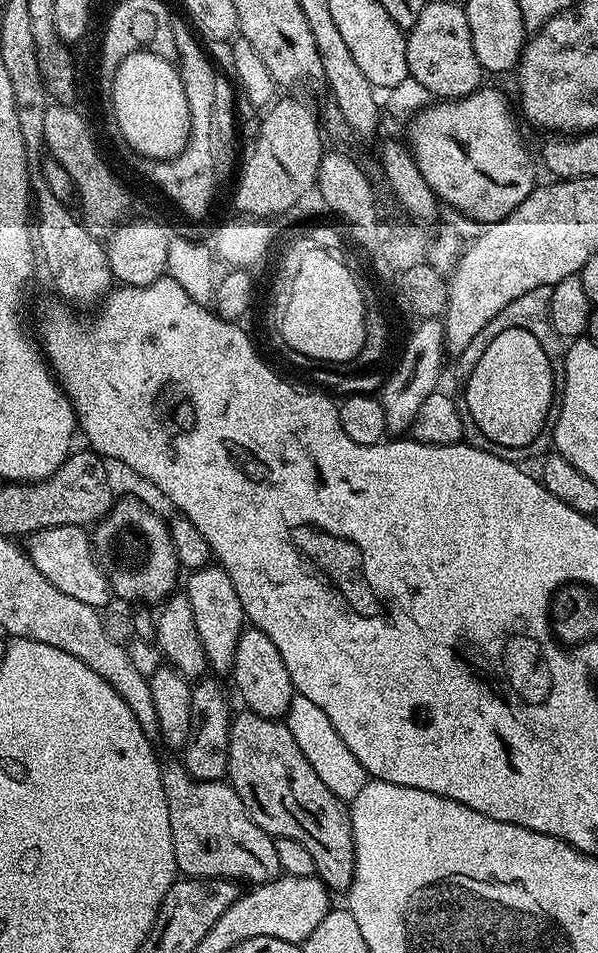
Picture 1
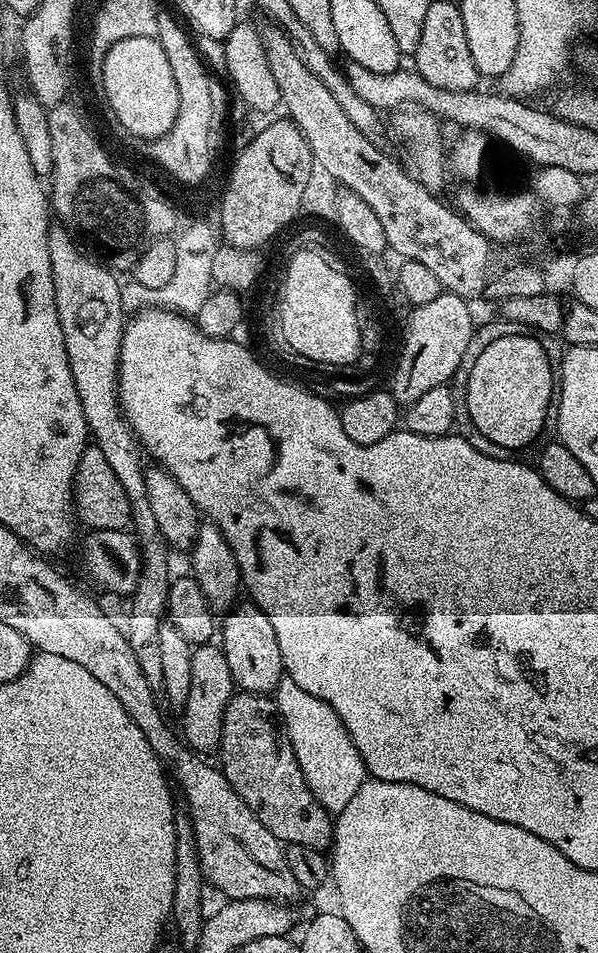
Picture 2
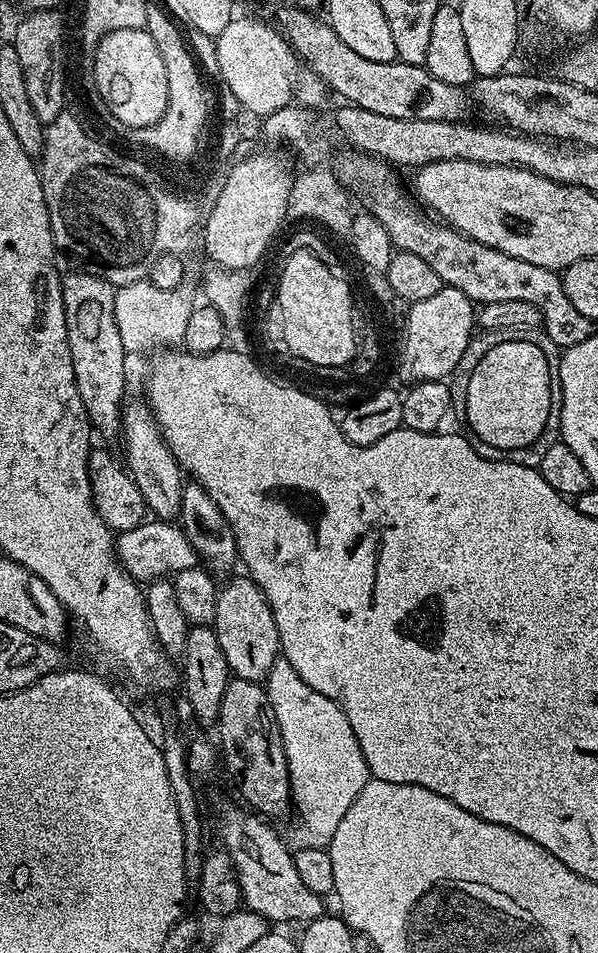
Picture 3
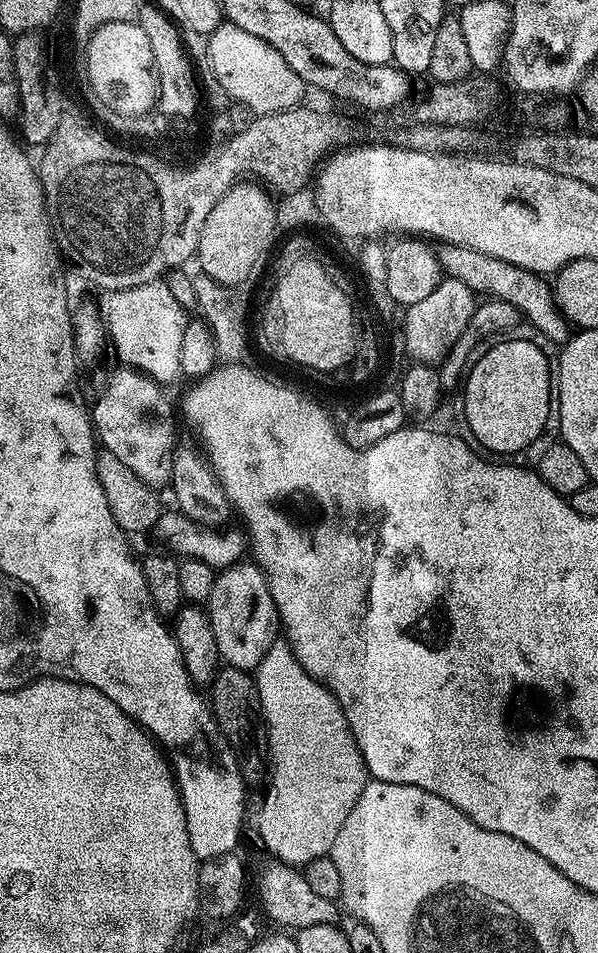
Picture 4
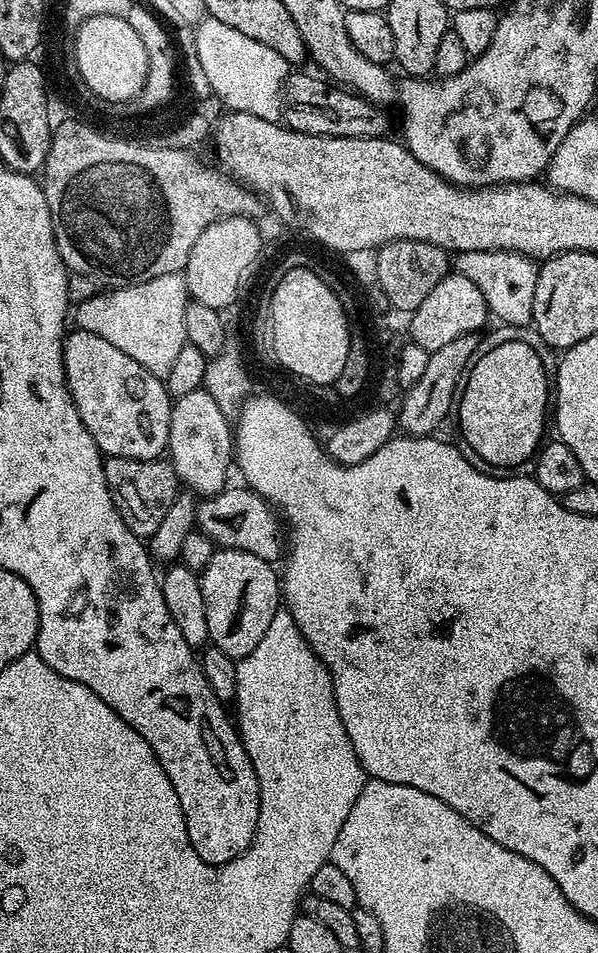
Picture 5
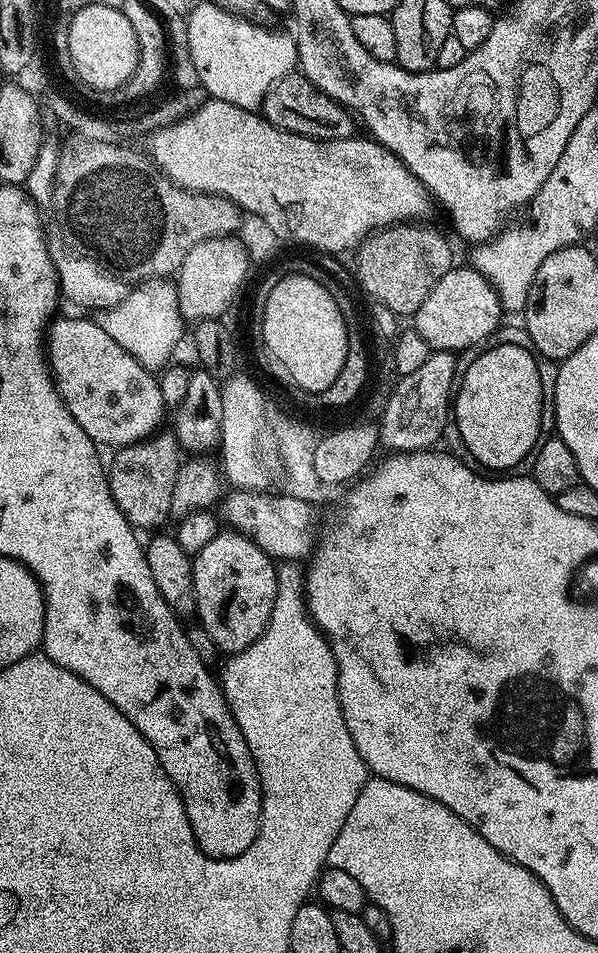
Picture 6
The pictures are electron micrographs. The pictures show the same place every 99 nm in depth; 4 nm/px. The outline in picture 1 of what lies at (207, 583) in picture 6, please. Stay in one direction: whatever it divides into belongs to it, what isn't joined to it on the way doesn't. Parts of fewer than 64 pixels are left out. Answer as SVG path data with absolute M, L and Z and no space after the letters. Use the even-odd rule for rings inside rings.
M245 627L244 633L238 638L230 679L236 683L236 688L244 699L243 707L247 711L271 720L283 717L287 713L294 695L290 670L286 670L286 662L282 662L278 646L274 646L274 642L270 642L270 638L262 630Z

